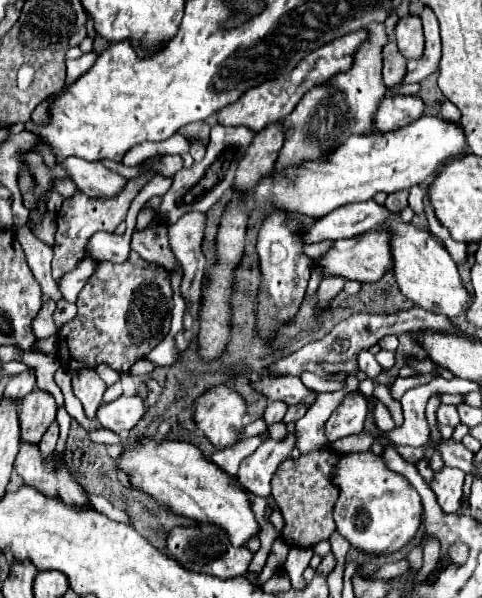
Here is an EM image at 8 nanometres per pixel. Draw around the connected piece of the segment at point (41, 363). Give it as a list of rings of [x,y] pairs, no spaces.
[[[20,352],[20,354],[22,354],[22,362],[36,370],[36,386],[40,390],[52,394],[56,400],[56,408],[62,408],[64,396],[62,396],[62,390],[58,388],[58,384],[54,382],[54,372],[60,368],[58,360],[54,356],[46,356],[42,352]]]

